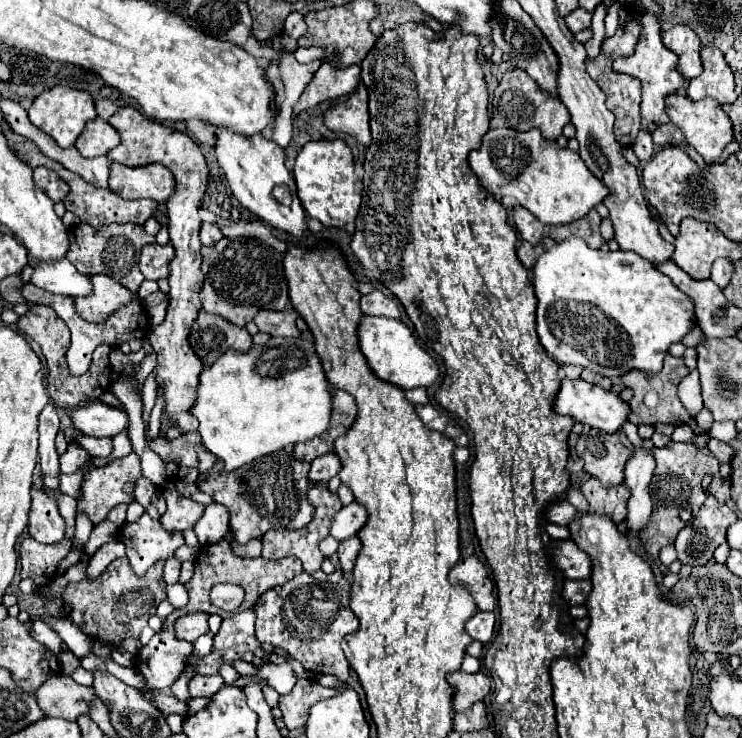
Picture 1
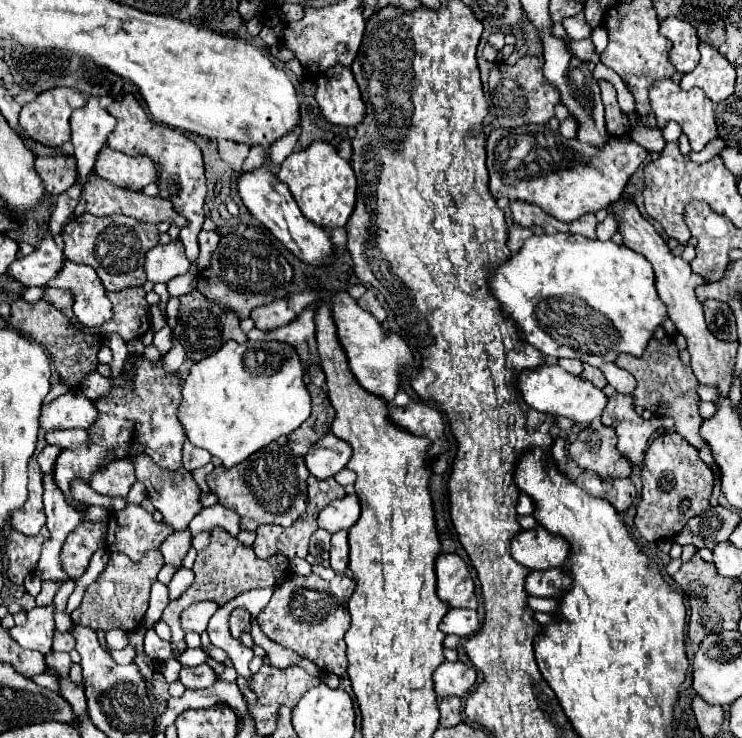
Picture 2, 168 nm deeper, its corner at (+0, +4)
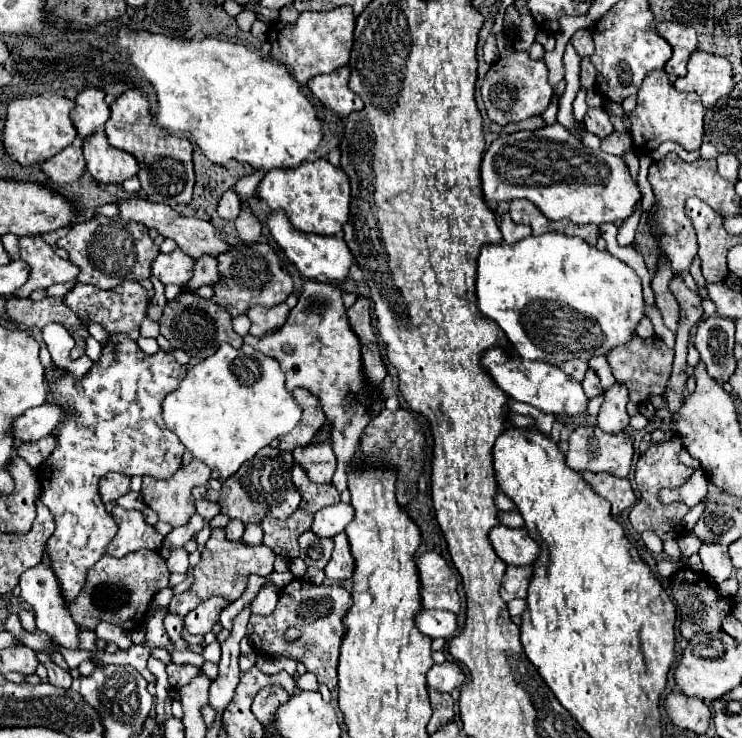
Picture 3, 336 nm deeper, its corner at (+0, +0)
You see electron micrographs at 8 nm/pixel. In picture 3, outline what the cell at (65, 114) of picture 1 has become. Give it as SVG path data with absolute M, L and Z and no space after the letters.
M29 97L11 101L3 129L3 143L11 159L21 165L35 165L51 159L63 147L71 145L77 137L77 131L69 119L69 111L73 107L75 103L65 97Z

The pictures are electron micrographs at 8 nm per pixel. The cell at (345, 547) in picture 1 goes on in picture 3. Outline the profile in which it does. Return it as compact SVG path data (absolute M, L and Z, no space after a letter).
M339 533L333 541L335 541L335 549L333 549L331 561L325 565L325 575L333 581L345 581L353 575L355 561L353 561L345 533Z

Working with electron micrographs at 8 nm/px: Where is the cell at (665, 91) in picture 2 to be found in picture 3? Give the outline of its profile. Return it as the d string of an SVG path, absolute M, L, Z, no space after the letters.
M651 71L639 93L637 93L637 107L631 117L631 137L633 145L639 153L655 151L663 141L675 141L685 151L697 151L703 141L703 115L705 107L701 103L701 97L695 93L677 93L675 87L669 83L669 77L665 71Z

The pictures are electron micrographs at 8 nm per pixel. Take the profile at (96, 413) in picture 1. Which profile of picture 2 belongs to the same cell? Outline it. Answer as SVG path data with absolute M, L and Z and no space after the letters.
M71 389L69 393L41 407L39 427L45 431L73 429L73 427L89 429L93 425L93 419L97 419L97 411L93 403L77 389Z

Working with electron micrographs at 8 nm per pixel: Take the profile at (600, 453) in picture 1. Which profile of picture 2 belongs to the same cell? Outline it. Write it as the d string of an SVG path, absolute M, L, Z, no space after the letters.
M589 425L569 445L569 457L583 469L605 477L629 477L631 461L617 451L617 437L611 427Z

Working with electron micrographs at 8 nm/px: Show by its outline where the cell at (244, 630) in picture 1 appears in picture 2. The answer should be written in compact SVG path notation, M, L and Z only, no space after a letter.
M233 609L229 625L231 625L231 635L235 639L239 639L239 635L243 631L249 631L249 619L251 619L251 615L247 609Z

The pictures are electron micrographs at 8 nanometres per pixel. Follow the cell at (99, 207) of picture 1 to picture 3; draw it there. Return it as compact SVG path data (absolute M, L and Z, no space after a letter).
M129 197L129 199L121 199L115 203L119 209L119 217L129 219L129 221L137 221L137 223L145 223L149 229L157 229L159 235L163 237L171 237L177 241L177 245L191 255L193 259L199 259L203 253L209 253L213 257L217 257L219 253L227 251L229 245L217 237L217 229L203 221L203 219L191 219L191 217L183 217L179 215L175 209L171 209L169 205L161 205L161 203L153 203L149 199L139 199L139 197Z

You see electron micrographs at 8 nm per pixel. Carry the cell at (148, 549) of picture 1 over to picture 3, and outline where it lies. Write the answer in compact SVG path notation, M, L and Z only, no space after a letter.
M115 505L111 511L113 519L119 527L117 535L107 545L107 553L113 557L125 557L127 553L139 549L159 549L163 543L163 535L149 523L145 523L141 511L127 511L121 505Z

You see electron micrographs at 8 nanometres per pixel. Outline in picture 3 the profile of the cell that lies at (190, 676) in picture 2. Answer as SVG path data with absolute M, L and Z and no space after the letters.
M167 665L167 675L169 675L169 683L173 689L181 689L185 687L187 683L191 683L195 679L195 675L199 673L199 667L195 665Z

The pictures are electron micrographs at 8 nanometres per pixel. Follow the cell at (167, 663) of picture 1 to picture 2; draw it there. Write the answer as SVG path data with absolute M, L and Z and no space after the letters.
M215 527L211 531L209 547L197 553L197 559L195 559L195 565L193 565L193 573L195 573L193 585L177 601L171 601L165 607L163 615L161 615L161 619L171 627L173 655L179 657L187 649L185 643L183 643L185 633L181 631L181 625L179 625L179 615L181 615L183 609L187 609L191 603L199 603L199 601L207 601L207 599L213 599L219 605L225 605L227 601L235 599L239 593L245 593L245 591L251 591L251 589L259 589L259 587L273 587L275 579L279 575L285 575L287 569L289 569L289 561L283 555L273 555L269 559L259 559L253 553L253 547L241 545L241 541L231 537L225 529Z

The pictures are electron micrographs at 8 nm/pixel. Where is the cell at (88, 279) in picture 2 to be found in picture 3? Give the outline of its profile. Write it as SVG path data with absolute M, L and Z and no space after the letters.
M21 237L21 259L29 263L29 281L15 293L17 297L29 297L35 289L45 289L55 283L77 281L79 267L69 259L55 255L53 247L43 237Z

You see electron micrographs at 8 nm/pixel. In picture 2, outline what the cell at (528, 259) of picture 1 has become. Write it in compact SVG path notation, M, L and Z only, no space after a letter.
M511 225L511 227L509 227L507 247L509 247L513 253L517 253L517 251L521 249L523 241L525 241L527 237L531 237L531 235L533 235L533 229L525 229L525 227L519 227L519 225Z

